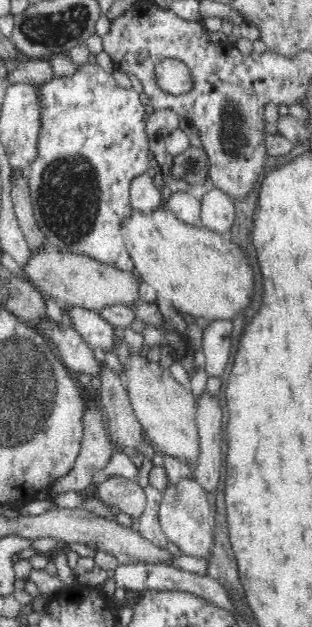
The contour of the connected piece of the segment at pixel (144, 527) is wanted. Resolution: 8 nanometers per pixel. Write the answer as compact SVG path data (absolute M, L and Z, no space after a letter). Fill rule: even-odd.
M148 485L145 489L147 503L143 513L136 519L135 528L146 540L160 548L166 548L169 540L161 529L159 523L159 506L161 503L162 491Z

